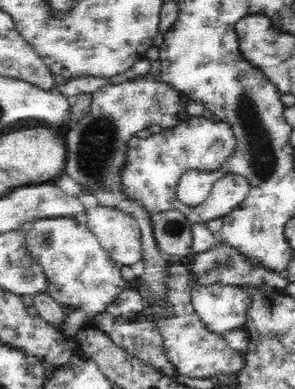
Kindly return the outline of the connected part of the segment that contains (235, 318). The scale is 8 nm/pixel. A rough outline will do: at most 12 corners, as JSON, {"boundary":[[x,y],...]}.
{"boundary":[[238,285],[194,286],[206,329],[245,322],[248,294]]}

